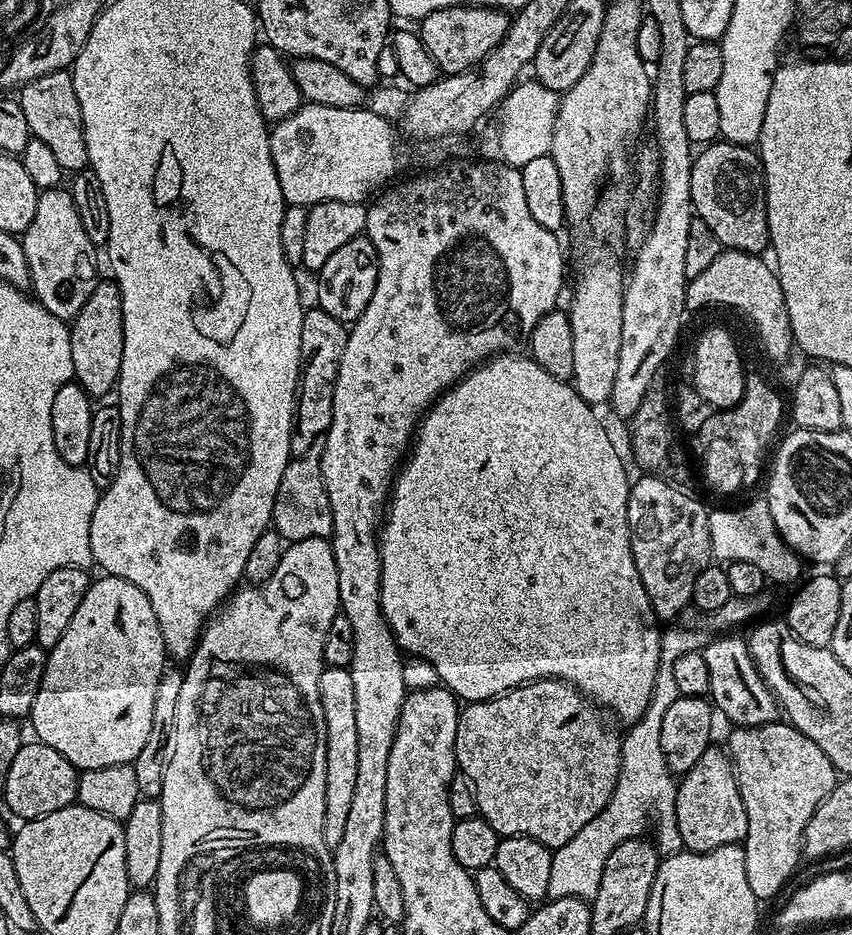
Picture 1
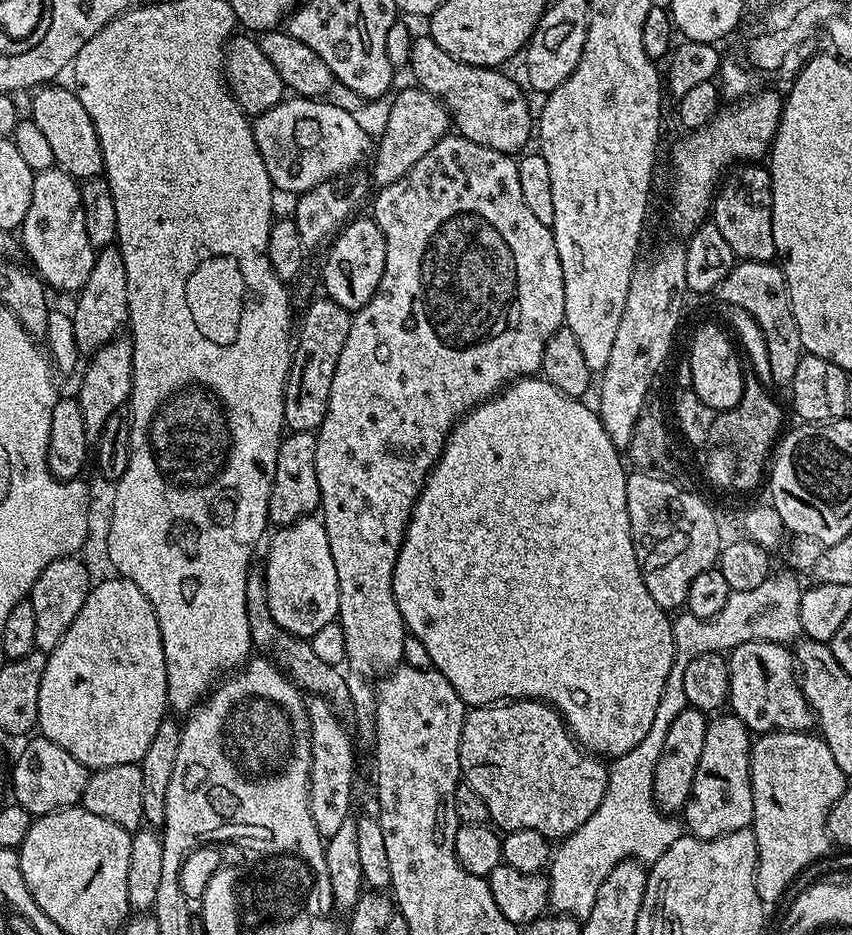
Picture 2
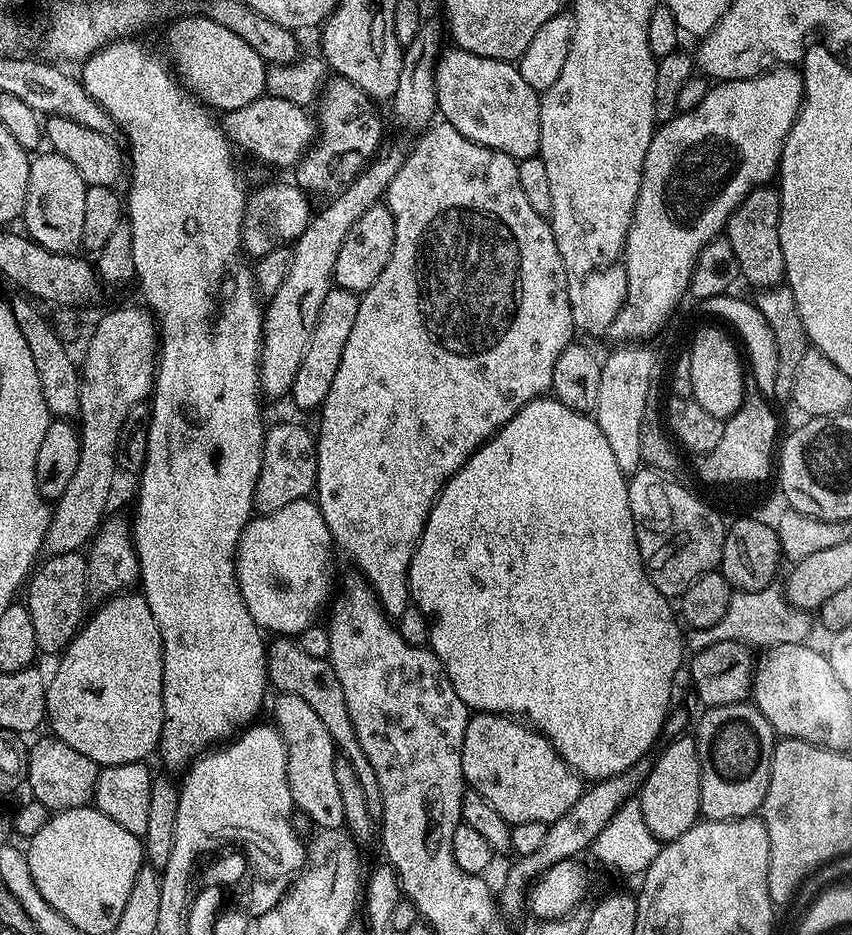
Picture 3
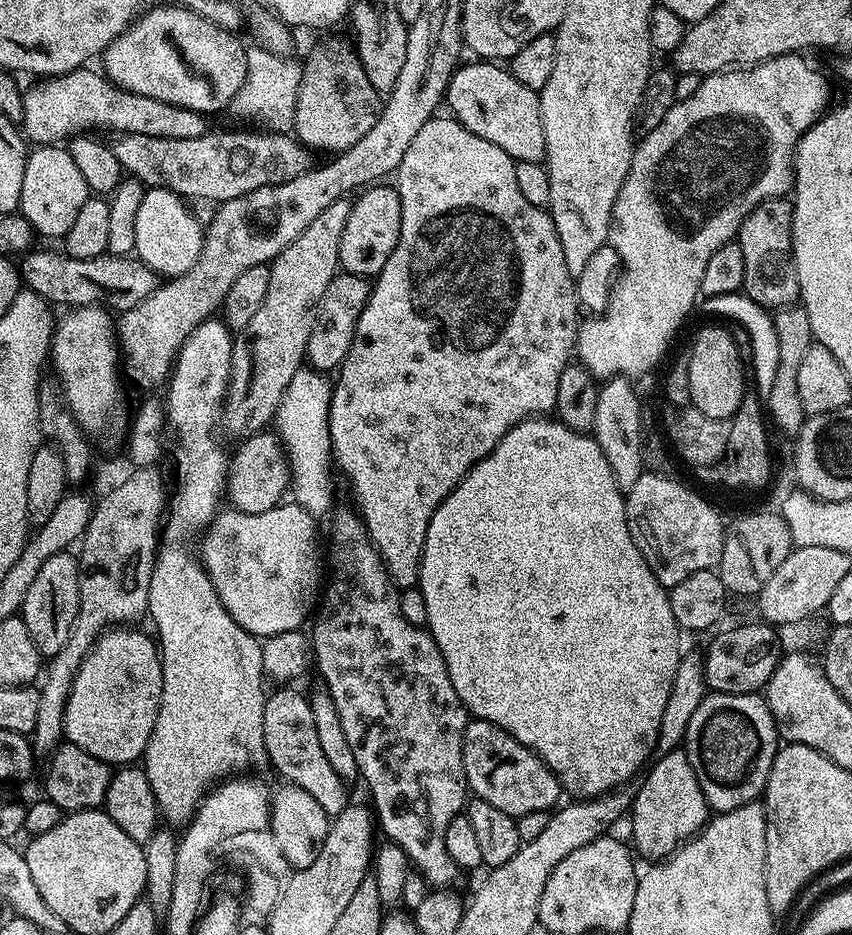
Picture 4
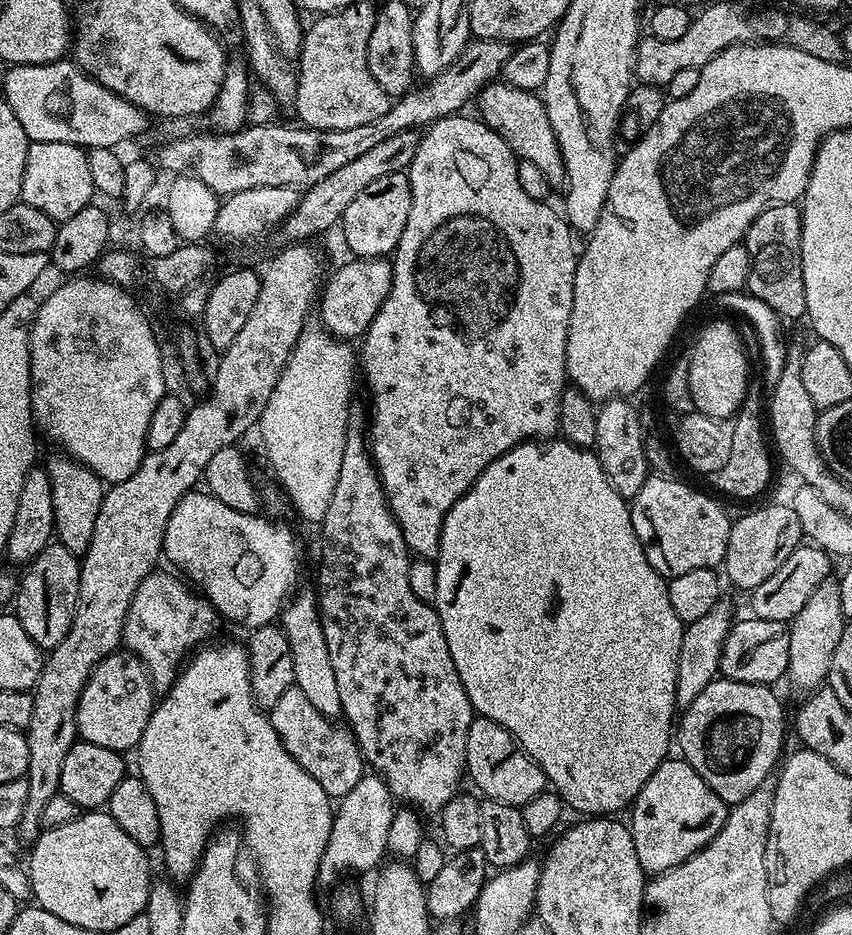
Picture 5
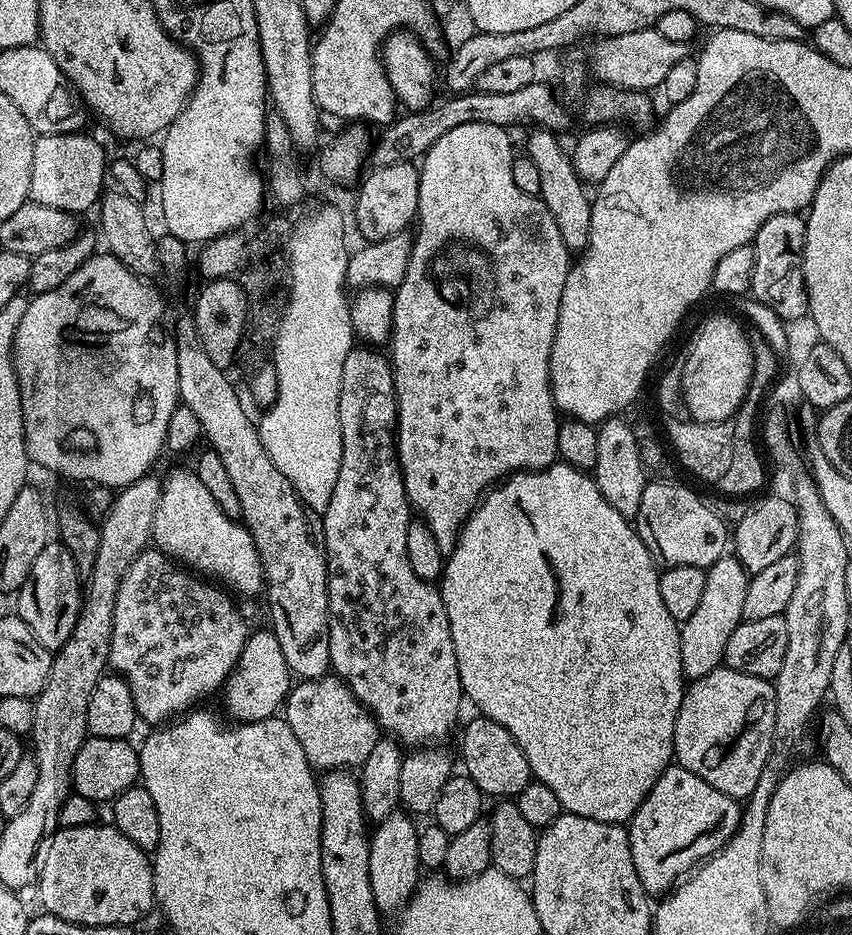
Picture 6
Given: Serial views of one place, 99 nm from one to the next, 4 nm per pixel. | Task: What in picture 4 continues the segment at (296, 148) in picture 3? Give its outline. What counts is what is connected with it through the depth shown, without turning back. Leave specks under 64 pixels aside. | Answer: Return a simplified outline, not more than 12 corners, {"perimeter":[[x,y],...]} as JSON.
{"perimeter":[[85,66],[24,92],[22,132],[94,126],[193,140],[205,113],[126,92]]}

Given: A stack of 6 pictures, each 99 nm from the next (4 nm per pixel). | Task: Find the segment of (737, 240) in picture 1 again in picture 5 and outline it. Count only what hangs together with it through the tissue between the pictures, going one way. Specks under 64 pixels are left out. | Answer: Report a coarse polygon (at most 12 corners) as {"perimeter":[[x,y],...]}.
{"perimeter":[[769,204],[743,244],[747,291],[781,321],[808,311],[801,205]]}

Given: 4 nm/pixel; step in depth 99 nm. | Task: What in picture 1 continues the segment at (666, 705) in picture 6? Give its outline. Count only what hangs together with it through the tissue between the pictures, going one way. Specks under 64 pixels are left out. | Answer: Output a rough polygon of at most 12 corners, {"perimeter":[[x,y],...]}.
{"perimeter":[[527,355],[424,413],[378,533],[461,701],[642,718],[630,479]]}

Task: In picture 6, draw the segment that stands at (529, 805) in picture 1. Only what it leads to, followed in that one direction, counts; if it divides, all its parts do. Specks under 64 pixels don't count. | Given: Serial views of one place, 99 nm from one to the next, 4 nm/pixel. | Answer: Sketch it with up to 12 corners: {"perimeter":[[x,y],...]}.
{"perimeter":[[476,714],[460,736],[463,771],[485,797],[533,779],[510,730]]}

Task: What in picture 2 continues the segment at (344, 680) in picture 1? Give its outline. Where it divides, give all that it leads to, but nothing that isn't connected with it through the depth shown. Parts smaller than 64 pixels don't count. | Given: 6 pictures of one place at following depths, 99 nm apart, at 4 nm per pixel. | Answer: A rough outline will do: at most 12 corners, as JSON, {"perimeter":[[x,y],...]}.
{"perimeter":[[326,700],[308,705],[310,814],[318,834],[350,818],[356,756]]}

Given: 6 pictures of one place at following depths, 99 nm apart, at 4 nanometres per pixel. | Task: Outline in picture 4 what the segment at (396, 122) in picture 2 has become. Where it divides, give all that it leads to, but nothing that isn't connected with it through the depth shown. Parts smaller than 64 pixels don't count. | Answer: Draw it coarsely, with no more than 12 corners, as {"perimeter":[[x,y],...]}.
{"perimeter":[[353,201],[270,267],[235,337],[226,418],[265,431],[308,355]]}

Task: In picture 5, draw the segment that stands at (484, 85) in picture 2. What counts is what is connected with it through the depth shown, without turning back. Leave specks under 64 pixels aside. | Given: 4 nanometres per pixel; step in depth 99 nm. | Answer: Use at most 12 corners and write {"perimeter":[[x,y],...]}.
{"perimeter":[[493,82],[479,119],[554,186],[564,163],[537,93]]}

